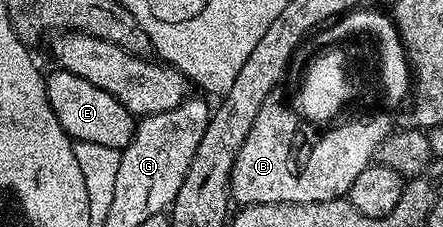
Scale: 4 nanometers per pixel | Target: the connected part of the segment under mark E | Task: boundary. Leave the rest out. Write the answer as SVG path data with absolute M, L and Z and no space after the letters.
M57 67L55 71L47 73L44 85L64 133L73 141L99 142L102 146L123 150L136 132L137 117L128 112L122 102L106 94L106 90L98 90L94 82L86 82L86 78L78 78L78 74L70 74L65 68Z

